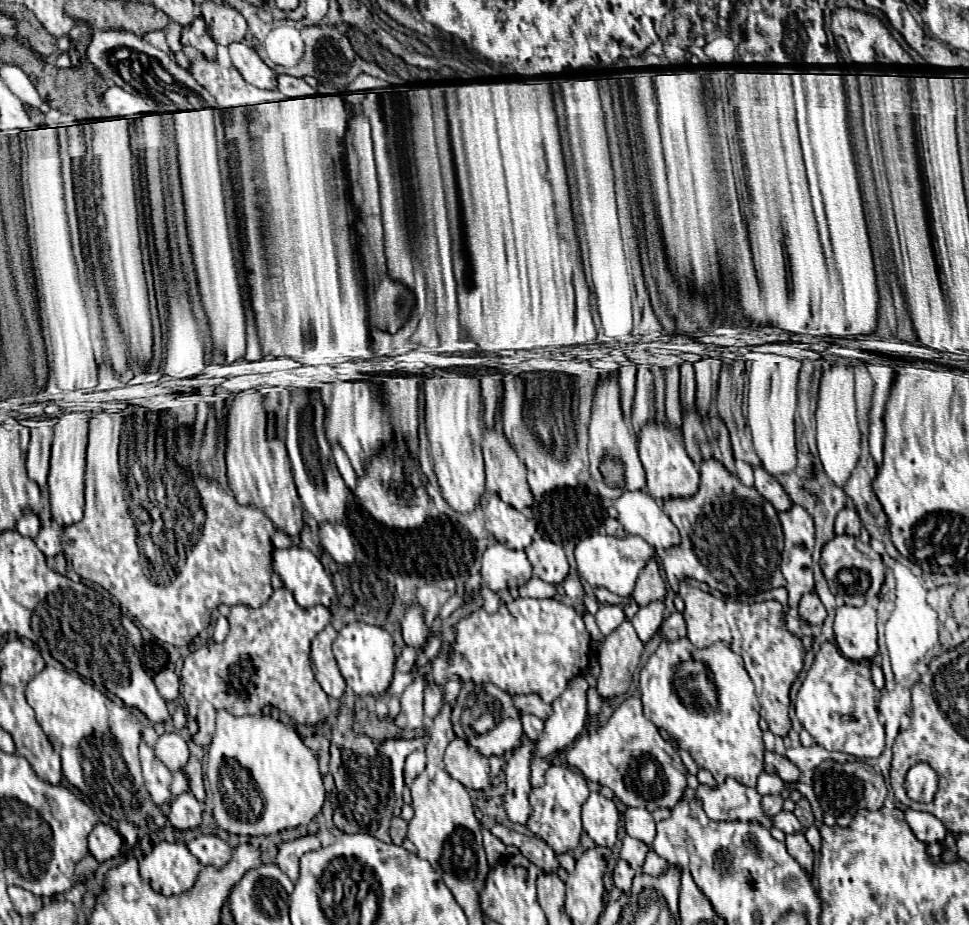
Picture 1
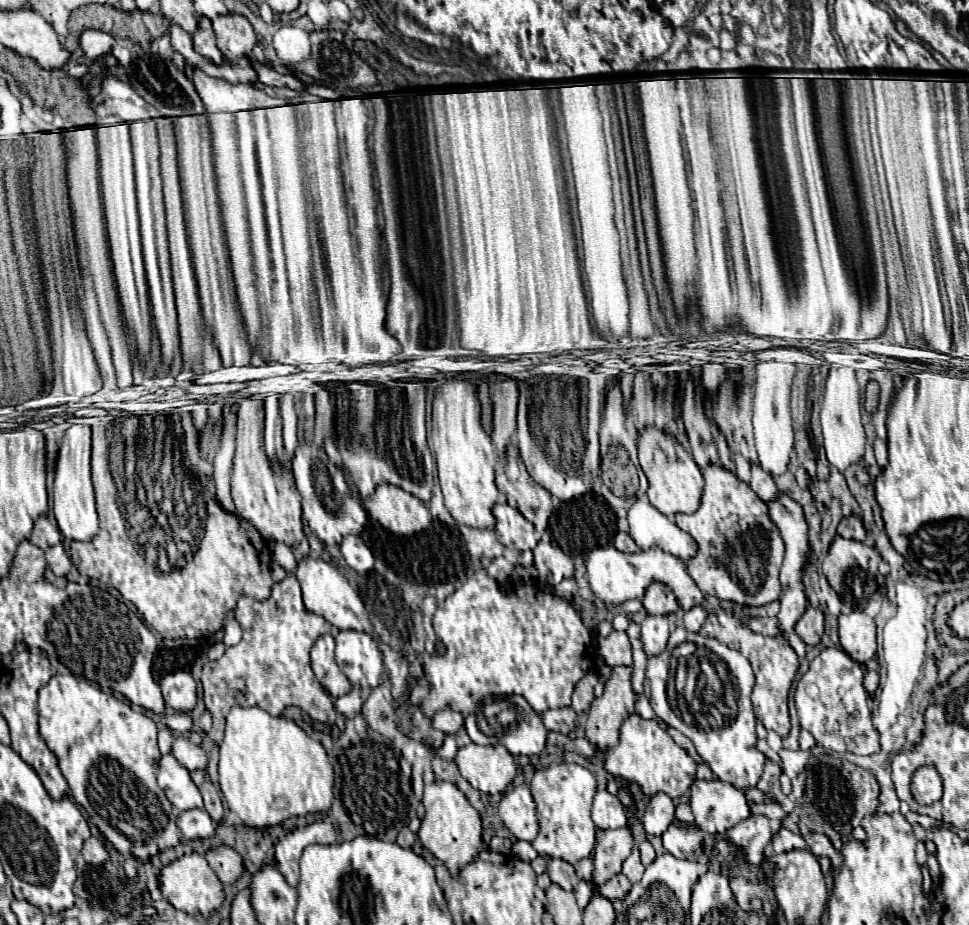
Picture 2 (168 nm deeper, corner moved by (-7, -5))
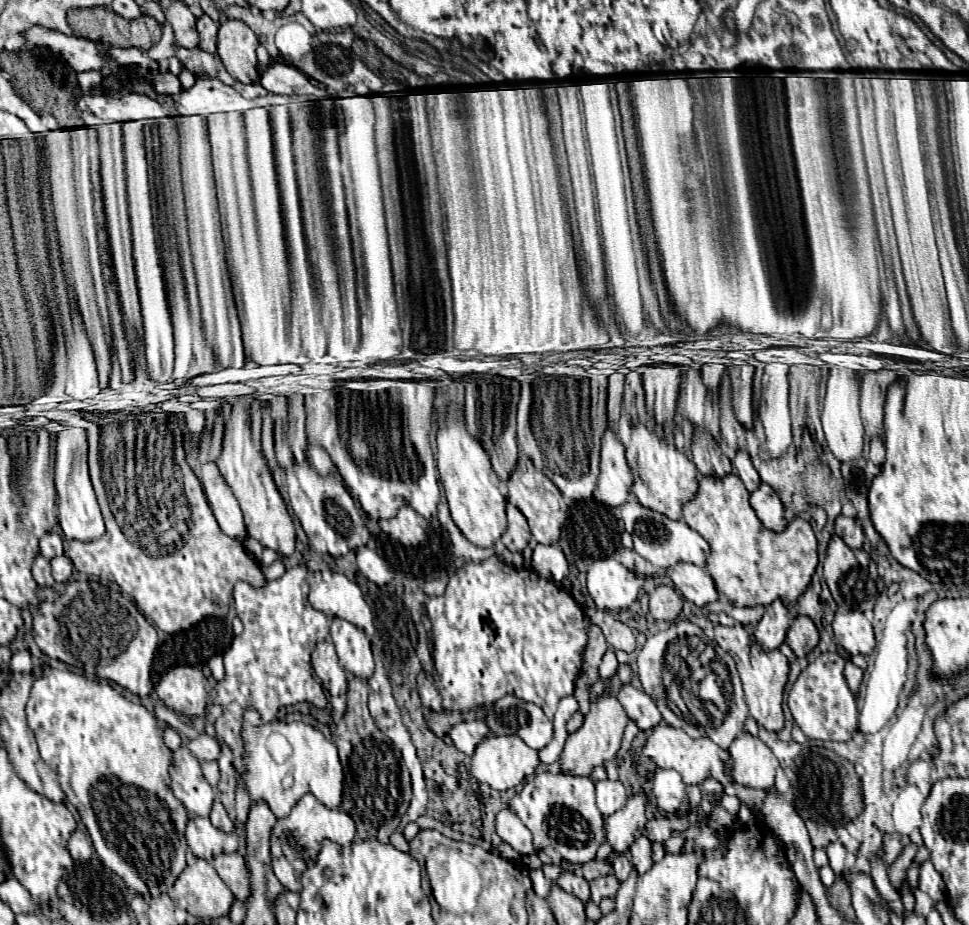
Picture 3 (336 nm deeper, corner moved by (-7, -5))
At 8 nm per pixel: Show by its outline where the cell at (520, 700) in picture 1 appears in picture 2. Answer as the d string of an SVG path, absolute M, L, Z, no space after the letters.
M557 708L557 710L547 710L539 714L543 720L543 726L547 730L555 730L561 734L569 734L575 728L577 714L573 708Z

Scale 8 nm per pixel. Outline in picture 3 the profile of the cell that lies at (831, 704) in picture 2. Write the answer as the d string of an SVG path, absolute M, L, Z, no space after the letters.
M837 652L819 654L809 666L799 674L793 684L787 704L795 718L795 724L803 730L807 738L813 740L849 740L857 732L857 704L851 694L845 676L843 676L845 660Z

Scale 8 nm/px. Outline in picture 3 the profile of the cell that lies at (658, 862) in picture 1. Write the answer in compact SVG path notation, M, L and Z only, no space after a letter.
M639 836L633 846L631 846L631 854L633 854L633 864L637 868L639 874L645 874L651 868L651 842L647 840L647 836Z

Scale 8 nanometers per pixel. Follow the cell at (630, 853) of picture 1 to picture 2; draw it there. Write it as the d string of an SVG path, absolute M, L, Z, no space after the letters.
M633 848L631 856L623 862L623 874L631 880L631 882L639 882L643 876L645 866L641 864L641 856L639 856L639 848Z

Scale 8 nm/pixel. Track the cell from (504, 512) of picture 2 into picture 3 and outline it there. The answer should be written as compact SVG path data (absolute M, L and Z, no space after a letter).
M507 504L507 532L503 534L501 542L511 550L511 552L521 552L527 548L529 544L529 526L525 516L519 512L519 508L515 508L513 504Z

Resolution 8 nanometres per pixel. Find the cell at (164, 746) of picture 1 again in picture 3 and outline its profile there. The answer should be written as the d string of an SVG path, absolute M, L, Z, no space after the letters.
M201 734L197 740L191 740L187 746L189 746L189 750L193 750L193 754L197 754L199 762L217 760L221 754L221 746L219 746L217 738L207 736L207 734Z

